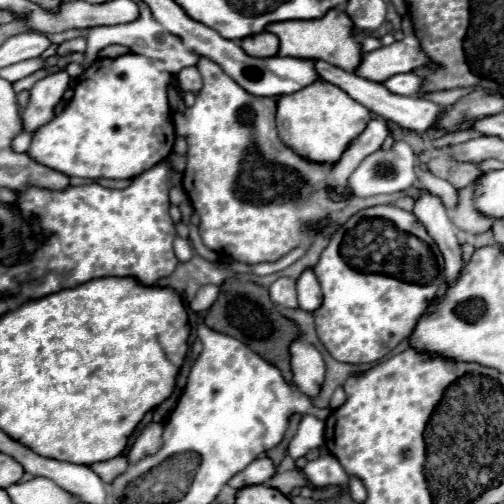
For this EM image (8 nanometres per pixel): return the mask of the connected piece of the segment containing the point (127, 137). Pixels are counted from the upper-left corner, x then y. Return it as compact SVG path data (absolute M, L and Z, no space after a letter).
M122 54L118 58L98 58L88 66L76 82L74 96L68 106L56 114L44 128L34 132L28 154L38 164L64 172L66 176L80 178L134 178L164 158L170 156L170 146L174 144L172 114L168 108L168 88L172 84L170 72L160 64L140 54Z

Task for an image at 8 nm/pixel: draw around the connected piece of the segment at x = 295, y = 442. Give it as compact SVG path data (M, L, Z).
M308 414L308 416L302 416L298 432L288 444L288 452L296 460L322 444L324 444L324 420Z

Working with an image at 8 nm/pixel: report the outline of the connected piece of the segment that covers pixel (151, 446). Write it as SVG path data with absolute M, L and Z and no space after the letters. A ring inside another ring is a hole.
M148 424L144 428L144 432L138 436L138 440L134 442L132 450L128 452L128 464L136 464L136 460L142 460L144 456L148 456L148 452L156 452L156 448L160 448L162 440L160 436L164 434L164 426L162 424Z

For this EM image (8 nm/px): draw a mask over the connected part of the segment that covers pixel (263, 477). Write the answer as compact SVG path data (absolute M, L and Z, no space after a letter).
M262 456L262 458L256 458L252 464L248 464L242 472L232 476L228 486L238 490L238 488L252 486L252 484L264 484L272 478L272 474L274 474L274 464L270 462L270 458Z

